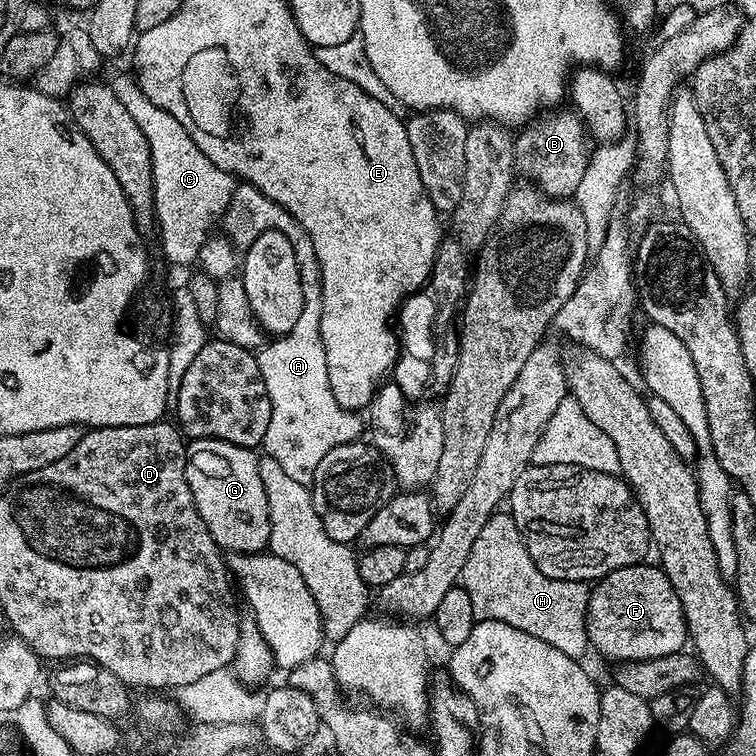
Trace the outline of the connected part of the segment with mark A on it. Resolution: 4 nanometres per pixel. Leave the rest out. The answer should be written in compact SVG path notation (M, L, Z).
M239 183L222 217L222 230L226 238L237 251L244 252L253 244L254 238L267 229L278 229L291 238L302 285L302 313L294 330L285 336L275 337L255 353L266 382L266 394L272 403L270 426L266 426L262 448L295 482L308 486L314 478L314 470L318 470L318 462L322 462L322 458L326 458L334 446L355 444L363 437L360 436L363 432L365 435L366 420L359 411L342 407L338 398L334 398L334 390L330 390L330 378L326 374L326 350L322 346L320 333L322 286L314 242L310 242L310 236L306 230L302 230L302 224L296 222L288 211L282 210L252 184Z

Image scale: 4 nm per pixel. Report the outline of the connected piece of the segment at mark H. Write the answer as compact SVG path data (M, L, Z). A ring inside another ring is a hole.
M497 510L482 526L482 534L478 534L474 550L466 558L462 586L470 594L477 620L497 620L518 626L542 638L542 642L550 642L550 646L567 656L580 658L584 651L589 651L589 585L578 580L546 578L534 558L530 558L524 539L507 511Z

